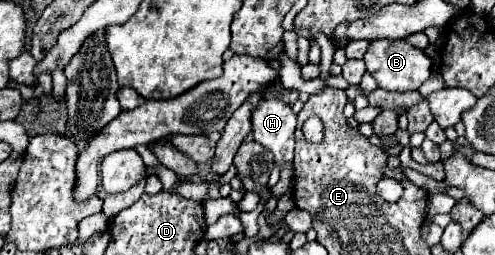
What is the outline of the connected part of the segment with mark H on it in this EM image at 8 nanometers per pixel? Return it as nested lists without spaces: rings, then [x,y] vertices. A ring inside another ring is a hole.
[[[266,96],[252,110],[252,136],[266,146],[282,168],[294,160],[296,114],[276,96]]]

